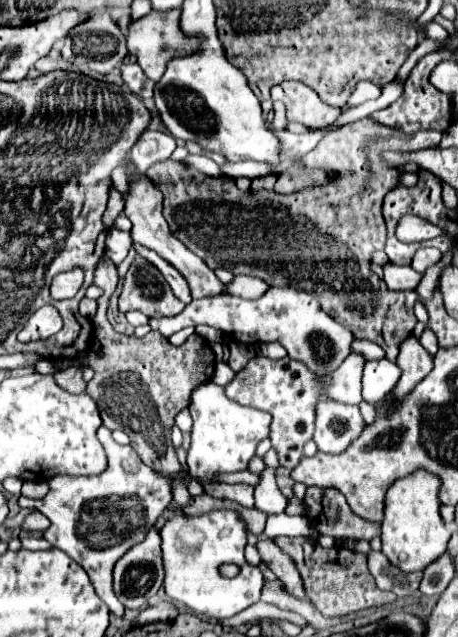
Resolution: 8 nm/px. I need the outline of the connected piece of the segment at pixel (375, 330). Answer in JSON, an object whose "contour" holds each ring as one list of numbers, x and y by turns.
{"contour":[[362,118,362,120,358,120,358,122,344,124,342,128,326,134,326,136,320,140,320,144,318,144,312,152,308,152,308,154,304,156,304,160,302,160,302,166,304,166,304,168,330,168,330,170,334,170,334,172,338,174,338,178,336,178,332,184,328,184,328,186,306,188,306,190,300,190,300,192,294,192,294,194,288,194,288,196,276,194,274,190,242,192,242,190,236,188,236,184,234,184,232,178,212,178,212,176,206,176,206,174,188,172,188,168,184,168,182,162,174,162,174,160,166,160,166,162,154,164,154,166,146,172,146,176,152,176,152,182,154,182,154,184,160,188,160,192,164,194,164,218,166,218,172,234,176,234,176,236,182,240,182,244,188,244,188,248,190,248,192,252,196,252,210,268,232,268,232,266,234,266,234,274,256,276,256,278,262,278,264,282,268,282,270,286,294,286,294,288,298,286,300,290,306,290,306,292,310,292,310,294,316,294,316,288,324,288,324,292,318,294,318,300,320,300,322,308,324,308,334,320,338,320,342,326,346,326,348,330,352,330,354,338,358,338,358,340,372,340,372,342,380,344,380,346,386,350,386,358,394,362,394,358,396,358,396,354,398,354,400,342,412,332,412,328,416,326,418,320,416,320,414,310,412,310,412,306,414,306,412,294,410,294,410,292,392,292,392,290,388,290,386,284,384,284,384,280,378,278,378,276,370,270,374,250,376,250,376,248,384,248,384,242,386,242,386,224,384,224,384,216,382,216,382,200,384,200,384,196,386,196,388,190,392,190,396,184,400,184,400,176,402,176,402,172,400,172,396,166,390,166,390,164,382,158,382,154,384,154,386,150,416,152,416,150,420,150,420,148,436,146,436,144,440,142,440,138,442,138,442,134,436,132,436,130,418,130,418,132,414,132,412,136,408,136,408,134,404,134,402,130,392,128,392,126,384,126,384,124,380,124,380,122,372,120,372,118]]}

